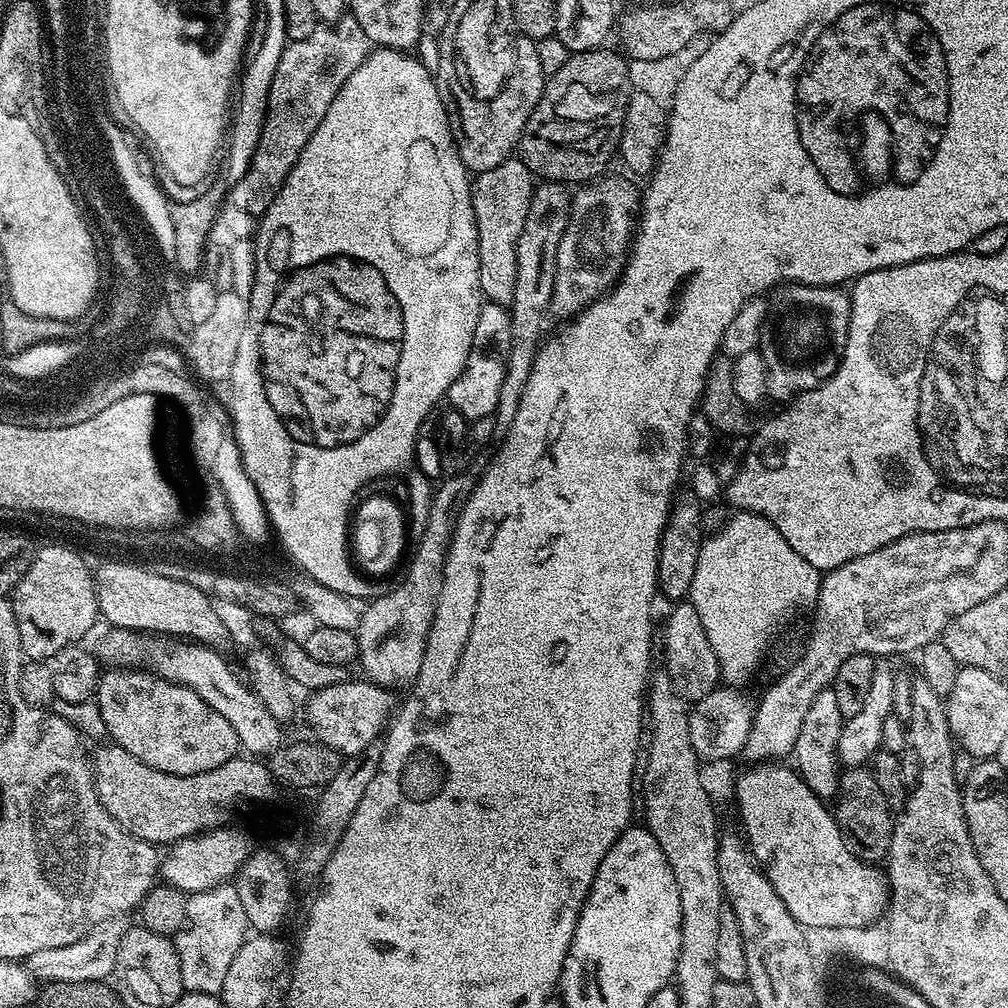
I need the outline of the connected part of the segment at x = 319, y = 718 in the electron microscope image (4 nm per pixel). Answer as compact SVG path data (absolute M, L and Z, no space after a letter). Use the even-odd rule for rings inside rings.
M359 678L351 684L345 682L326 686L311 693L307 698L308 705L303 705L302 712L308 715L308 724L319 743L333 748L341 757L359 756L366 746L377 743L378 737L385 731L393 711L389 689L379 684ZM380 732L380 733L379 733ZM378 735L378 736L376 736Z

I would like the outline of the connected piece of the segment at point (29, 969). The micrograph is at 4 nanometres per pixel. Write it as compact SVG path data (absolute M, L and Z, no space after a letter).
M115 919L105 920L91 932L87 932L84 939L70 942L70 946L50 946L50 950L38 950L38 954L24 957L22 963L26 974L40 986L107 981L115 973L120 938L126 931L125 925L116 923L120 922Z

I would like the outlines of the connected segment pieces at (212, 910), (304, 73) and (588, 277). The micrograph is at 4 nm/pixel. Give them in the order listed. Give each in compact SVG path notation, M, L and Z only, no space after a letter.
M225 882L215 888L193 892L188 896L186 914L187 924L174 937L184 990L219 997L222 982L226 982L226 970L230 970L230 962L234 962L250 932L238 890L231 883Z
M351 14L341 16L331 26L316 28L310 38L285 43L282 58L278 58L278 70L274 70L274 78L270 82L261 137L248 168L231 188L231 207L235 211L254 214L257 218L263 216L284 185L294 162L298 162L298 154L302 154L314 130L318 130L318 122L326 118L330 102L334 102L346 78L354 74L354 70L368 57L369 51L370 41Z
M597 179L573 195L568 225L556 255L556 281L551 311L575 317L619 281L630 259L630 245L638 224L638 192L620 180Z

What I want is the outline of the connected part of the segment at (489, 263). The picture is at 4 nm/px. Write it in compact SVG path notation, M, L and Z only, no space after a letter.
M509 158L498 166L479 173L471 181L471 186L472 209L478 230L480 295L489 304L511 306L514 302L514 278L518 274L516 261L518 234L522 234L522 225L526 222L526 210L530 210L534 177L523 160Z

